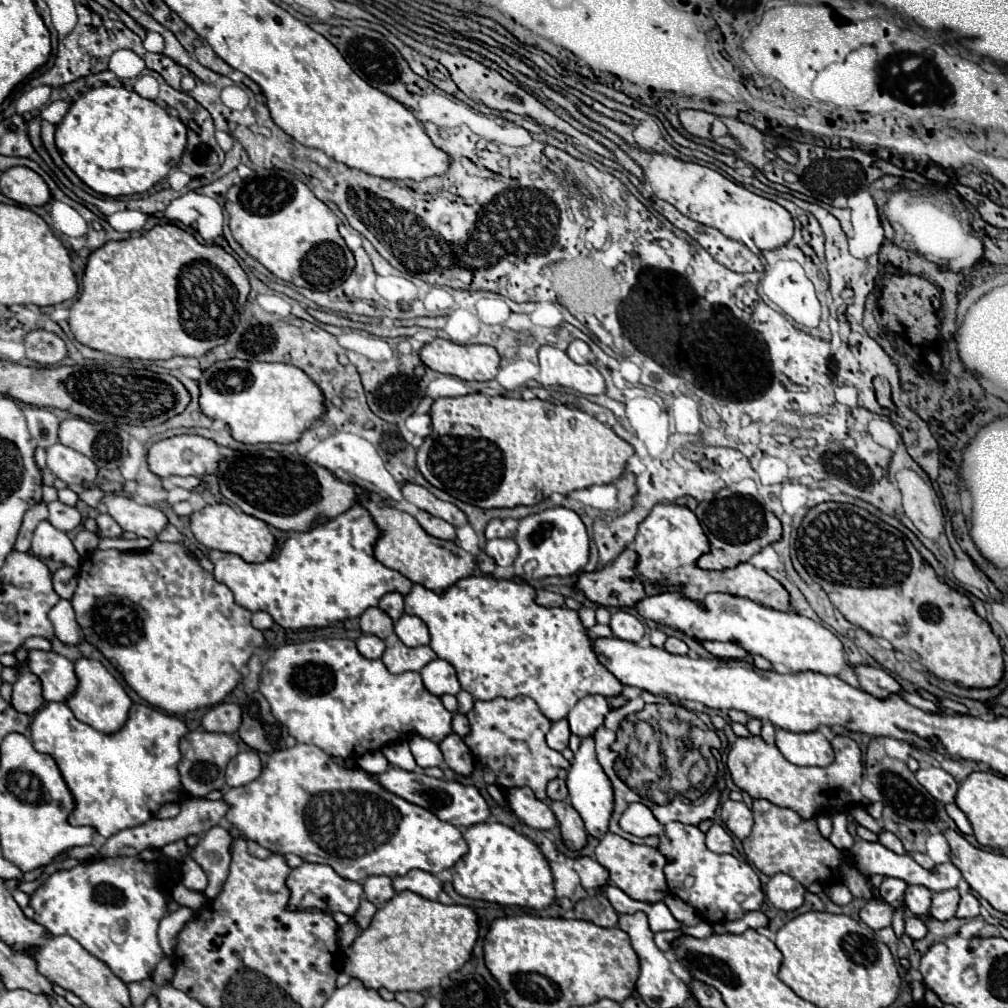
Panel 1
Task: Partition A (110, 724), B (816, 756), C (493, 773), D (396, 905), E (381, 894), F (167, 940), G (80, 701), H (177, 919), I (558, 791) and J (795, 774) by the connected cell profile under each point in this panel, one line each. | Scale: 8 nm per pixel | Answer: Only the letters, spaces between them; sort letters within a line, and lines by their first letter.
A G
B
C
D
E
F H
I
J

